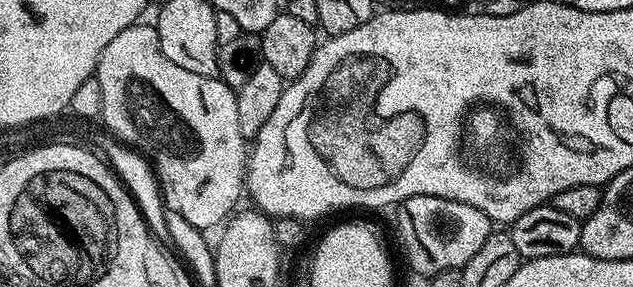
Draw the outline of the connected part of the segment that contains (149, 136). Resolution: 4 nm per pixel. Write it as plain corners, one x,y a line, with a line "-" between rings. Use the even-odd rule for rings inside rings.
136,22
129,25
125,30
121,30
121,34
117,34
117,38
113,38
113,42
109,42
109,46
105,46
105,50
99,59
99,65
95,67
94,79
98,80
101,86
101,102
103,103
101,120
107,123
109,130
107,132
112,137
118,138
133,149
142,150
144,153
149,154
150,159
160,162
161,176
159,177
159,182
162,188
167,188
167,201
171,210
181,214
182,218
185,218
187,222
197,229
208,230
207,228
215,227
215,229
218,229
236,211
237,205
235,203
238,202
239,195
242,197
245,192
249,142
241,134
241,125
237,123
236,89
230,88
221,79
193,74
189,70
184,70
182,66
177,66
177,62
169,62
169,58
165,58
165,54
161,54
161,42
157,38
157,30
154,23
143,23

